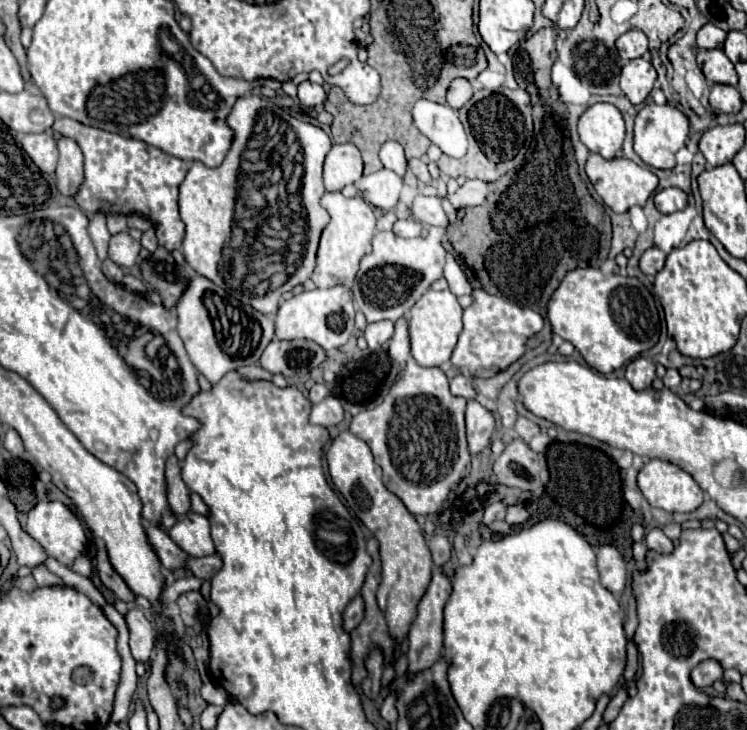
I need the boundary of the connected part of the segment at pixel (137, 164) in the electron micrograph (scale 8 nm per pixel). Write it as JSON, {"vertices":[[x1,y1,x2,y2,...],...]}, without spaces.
{"vertices":[[57,118,53,130,77,140,85,156,85,180,73,196,75,204,85,212,107,214,141,214,155,226,159,246,169,252,179,250,185,238,185,224,179,218,177,188,183,182,191,162,165,154,163,150,149,146,141,140,123,138,115,132,85,126,71,118]]}

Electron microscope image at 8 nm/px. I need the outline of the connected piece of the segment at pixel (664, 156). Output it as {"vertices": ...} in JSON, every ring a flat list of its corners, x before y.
{"vertices":[[647,102,635,118,635,152,651,168,663,168,663,170,673,168,675,152,685,146,687,134,689,134,689,120,679,108,669,104,659,106,655,102]]}

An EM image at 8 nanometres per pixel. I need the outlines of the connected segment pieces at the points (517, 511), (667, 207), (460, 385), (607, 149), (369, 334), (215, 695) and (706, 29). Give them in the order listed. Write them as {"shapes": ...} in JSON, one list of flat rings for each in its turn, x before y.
{"shapes":[[[517,504,517,506,509,506,505,520,507,520,509,524,523,524,523,522,529,520,529,516,531,516,529,510,527,510,523,504]],[[663,188,653,196,655,208,663,214,683,210,687,204,687,194,681,188]],[[457,374,453,380,451,380,451,394,455,396,463,396,463,398,475,398,477,392,473,390,471,386,471,380,463,374]],[[597,102,589,106,577,122,581,142,603,158,613,158,623,144,625,122,621,112,613,104]],[[379,320,367,326,365,330,365,340,371,350,381,348,389,338,393,336,393,322,391,320]],[[213,682,204,683,201,687,201,696,209,702,209,704,217,704,217,706,225,706,229,702,229,696,223,687]],[[705,24,697,32,697,46,699,48,723,48,725,42,725,32,713,24]]]}

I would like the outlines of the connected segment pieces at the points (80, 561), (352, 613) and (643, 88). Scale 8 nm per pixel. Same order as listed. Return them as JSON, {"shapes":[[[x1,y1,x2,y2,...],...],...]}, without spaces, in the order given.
{"shapes":[[[79,556,73,560,73,564,69,566,73,572,77,574,83,574,83,576,89,576,91,574,91,560,87,556]],[[355,596,343,612,343,630,351,632,363,618,363,598]],[[637,58,621,68,621,90,631,104,641,104,649,96,655,80,657,72,649,60]]]}

